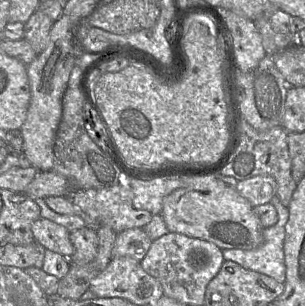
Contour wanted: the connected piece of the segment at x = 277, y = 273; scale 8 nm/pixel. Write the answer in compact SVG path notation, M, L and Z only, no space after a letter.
M276 195L270 203L277 211L278 221L275 225L263 230L261 245L252 250L223 249L222 253L224 260L234 261L246 269L265 274L284 284L286 279L284 240L289 210L282 205Z

